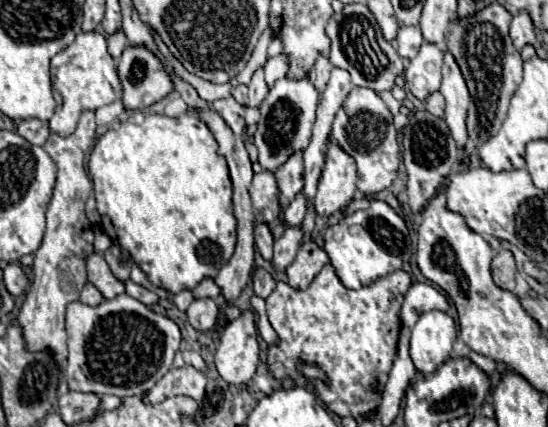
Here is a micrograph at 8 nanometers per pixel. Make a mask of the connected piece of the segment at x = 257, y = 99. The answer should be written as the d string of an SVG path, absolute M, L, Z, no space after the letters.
M258 68L248 84L248 100L250 100L248 106L258 108L266 96L268 96L268 86L264 82L264 68Z

